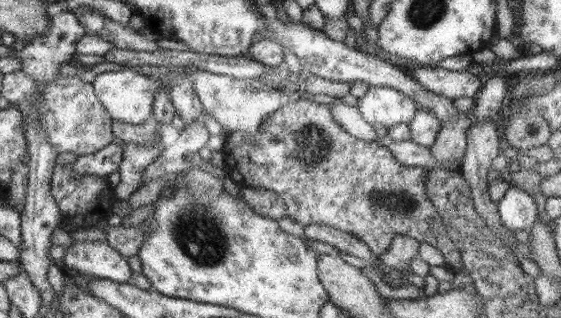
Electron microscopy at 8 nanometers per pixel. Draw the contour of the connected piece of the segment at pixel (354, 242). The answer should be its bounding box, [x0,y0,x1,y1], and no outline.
[304,225,375,261]

